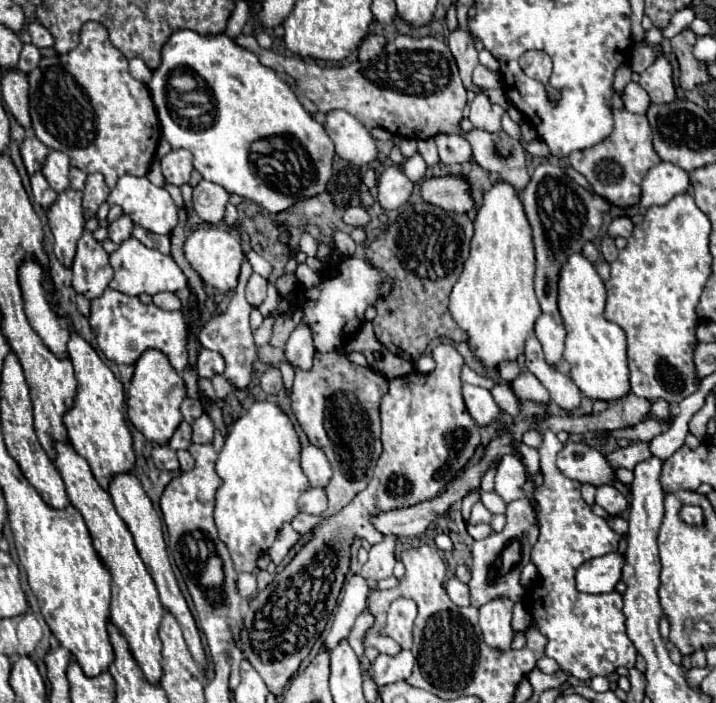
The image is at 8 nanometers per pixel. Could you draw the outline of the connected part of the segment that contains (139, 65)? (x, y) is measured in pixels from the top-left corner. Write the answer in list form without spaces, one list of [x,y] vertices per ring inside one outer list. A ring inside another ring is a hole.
[[[131,59],[129,61],[129,73],[135,77],[135,79],[139,79],[141,83],[149,83],[151,81],[151,69],[145,65],[145,61],[143,59]]]

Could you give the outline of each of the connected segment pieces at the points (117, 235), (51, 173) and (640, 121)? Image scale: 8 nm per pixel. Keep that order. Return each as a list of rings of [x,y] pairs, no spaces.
[[[121,215],[117,221],[113,221],[109,225],[109,239],[119,245],[119,243],[123,243],[125,239],[131,237],[131,229],[133,229],[131,217],[129,215]]]
[[[49,151],[47,155],[47,161],[43,165],[43,175],[45,179],[49,181],[49,185],[59,193],[59,191],[65,191],[69,187],[69,157],[61,151]]]
[[[613,109],[613,119],[615,119],[613,133],[607,139],[593,145],[591,149],[573,151],[569,155],[569,163],[589,181],[589,185],[597,195],[607,199],[611,205],[625,209],[639,203],[641,179],[661,159],[655,155],[651,147],[651,127],[645,115],[635,115],[629,113],[627,109]]]

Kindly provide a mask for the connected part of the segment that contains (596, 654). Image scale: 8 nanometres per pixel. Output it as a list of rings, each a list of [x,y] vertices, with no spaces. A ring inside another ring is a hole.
[[[543,431],[543,445],[539,447],[541,453],[541,473],[545,477],[543,485],[539,485],[535,489],[535,501],[537,501],[537,515],[539,515],[539,525],[541,525],[541,533],[537,543],[533,545],[531,551],[531,561],[537,565],[539,569],[539,577],[541,583],[539,587],[531,589],[531,593],[525,595],[523,603],[527,607],[527,611],[535,617],[535,621],[539,623],[539,631],[549,639],[547,647],[545,647],[545,655],[555,659],[563,671],[569,671],[575,679],[579,681],[589,681],[595,675],[611,675],[617,667],[627,667],[631,669],[635,665],[635,657],[637,657],[637,649],[631,643],[631,639],[627,637],[627,629],[625,629],[625,615],[623,615],[623,595],[617,591],[605,594],[587,594],[579,593],[573,585],[573,577],[575,571],[593,557],[601,557],[607,553],[617,551],[617,545],[621,541],[621,535],[617,535],[605,519],[597,517],[589,505],[583,501],[581,497],[581,485],[567,479],[559,467],[555,465],[555,455],[561,451],[563,443],[557,439],[557,435],[553,431]]]

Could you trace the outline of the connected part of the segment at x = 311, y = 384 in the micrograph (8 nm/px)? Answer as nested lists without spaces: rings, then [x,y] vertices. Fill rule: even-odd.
[[[315,353],[311,371],[295,369],[295,383],[291,391],[293,415],[301,429],[309,437],[309,443],[323,449],[327,455],[333,477],[325,488],[328,506],[321,515],[297,513],[291,521],[293,529],[307,533],[323,519],[337,515],[345,505],[361,493],[371,477],[377,459],[381,457],[381,423],[379,423],[379,401],[387,393],[387,379],[369,367],[351,363],[341,353]]]

